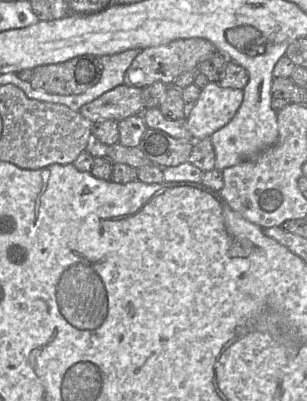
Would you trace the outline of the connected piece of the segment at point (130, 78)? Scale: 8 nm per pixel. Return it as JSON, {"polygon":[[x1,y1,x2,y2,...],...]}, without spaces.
{"polygon":[[202,38,179,39,165,45,143,49,133,60,124,75,124,84,144,88,155,82,173,86,176,77,186,71,196,71,198,64,218,53,216,47]]}

